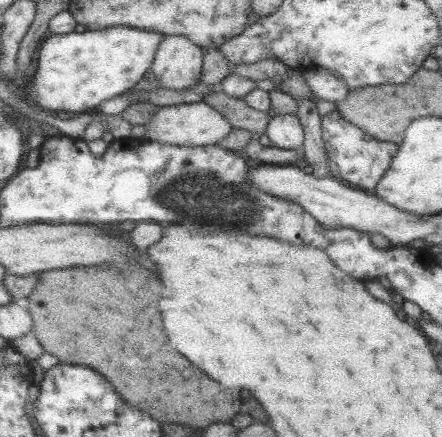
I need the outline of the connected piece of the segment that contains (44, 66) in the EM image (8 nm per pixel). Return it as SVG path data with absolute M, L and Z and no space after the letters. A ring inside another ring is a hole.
M126 25L106 26L106 28L100 31L90 31L86 29L84 32L70 32L62 35L52 34L51 36L48 36L44 42L42 42L42 46L40 46L40 49L37 50L38 64L36 64L36 68L34 69L32 84L30 84L30 88L28 88L28 99L30 99L30 101L34 101L35 106L38 106L40 109L47 110L56 115L59 115L59 112L65 110L68 110L68 112L82 113L86 112L86 110L95 109L102 101L110 100L110 98L113 98L114 96L119 96L126 92L126 90L134 88L134 84L138 84L138 80L142 78L144 72L148 72L151 67L151 62L154 58L154 54L156 53L156 48L158 48L158 43L162 42L162 38L166 38L166 36L160 35L158 32L130 28L130 26Z

